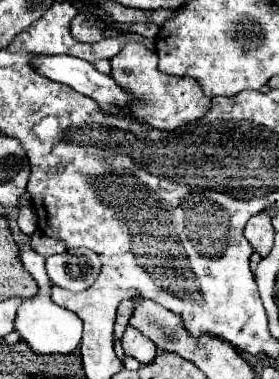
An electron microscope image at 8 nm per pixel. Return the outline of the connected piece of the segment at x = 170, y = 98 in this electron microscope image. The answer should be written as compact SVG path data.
M125 41L119 55L111 59L111 67L113 67L111 77L117 83L123 83L123 87L127 87L129 91L135 91L135 95L143 95L143 99L147 99L147 103L143 103L143 107L135 107L131 115L143 123L149 123L155 129L183 127L185 123L205 115L207 107L211 105L211 99L203 95L203 91L199 91L199 85L193 79L161 73L157 69L155 51L141 41Z

